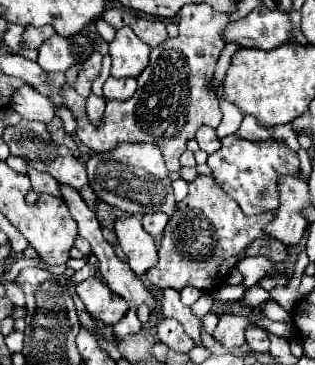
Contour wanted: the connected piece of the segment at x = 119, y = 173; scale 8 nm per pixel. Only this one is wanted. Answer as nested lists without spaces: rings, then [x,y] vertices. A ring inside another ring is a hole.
[[[127,143],[109,153],[91,155],[87,161],[87,173],[89,185],[95,195],[121,211],[135,215],[155,211],[173,215],[175,211],[175,197],[171,189],[169,171],[165,167],[161,151],[153,143]]]

